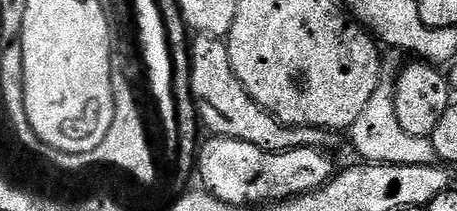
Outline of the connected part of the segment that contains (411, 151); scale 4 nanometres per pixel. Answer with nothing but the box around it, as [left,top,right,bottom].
[348,81,436,165]

